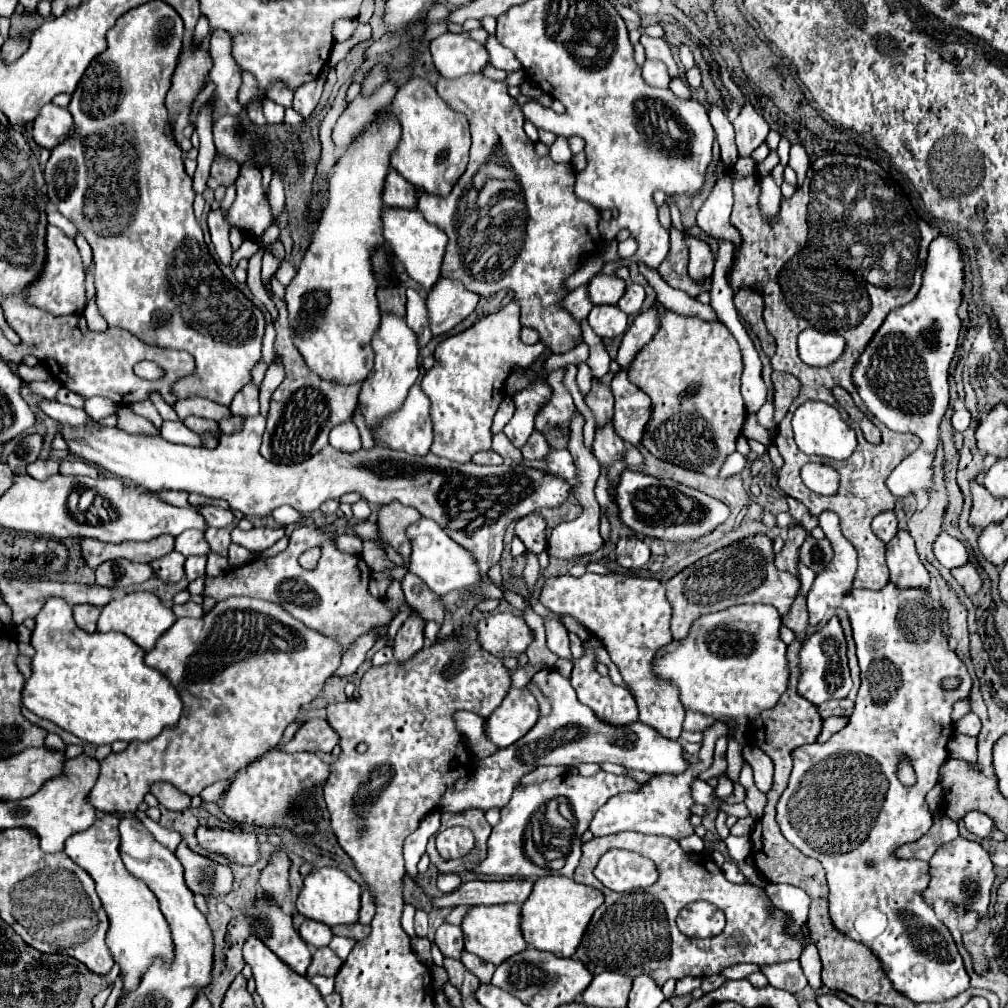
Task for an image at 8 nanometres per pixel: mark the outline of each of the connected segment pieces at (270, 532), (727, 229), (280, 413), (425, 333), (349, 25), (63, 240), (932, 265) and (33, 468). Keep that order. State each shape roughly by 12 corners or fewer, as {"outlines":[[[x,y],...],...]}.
{"outlines":[[[237,528],[231,540],[247,550],[265,550],[284,528]],[[723,174],[697,214],[701,230],[715,240],[741,236],[729,224],[733,182]],[[275,298],[273,390],[261,456],[301,464],[351,422],[357,386],[321,382],[291,342]],[[407,288],[407,326],[423,348],[431,338],[425,296]],[[337,20],[333,26],[335,42],[353,34],[358,20]],[[47,226],[47,256],[27,304],[53,316],[85,310],[79,250]],[[929,246],[915,300],[887,314],[853,368],[869,412],[921,446],[887,478],[931,488],[963,260]],[[55,460],[27,464],[27,474],[37,480],[57,474]]]}

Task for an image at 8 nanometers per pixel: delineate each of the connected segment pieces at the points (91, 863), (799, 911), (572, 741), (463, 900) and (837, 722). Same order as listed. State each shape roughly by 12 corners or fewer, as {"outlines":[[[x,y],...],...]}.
{"outlines":[[[97,812],[65,842],[97,884],[105,942],[123,994],[155,960],[171,930],[155,894],[121,862],[115,814]],[[767,884],[771,902],[793,914],[803,942],[801,922],[807,920],[809,896],[787,884]],[[555,670],[531,678],[551,714],[477,760],[441,812],[503,808],[537,766],[615,762],[689,768],[683,746],[643,722],[615,726]],[[471,880],[432,897],[435,908],[523,904],[531,880]],[[845,716],[823,720],[817,742],[827,742],[849,722]]]}

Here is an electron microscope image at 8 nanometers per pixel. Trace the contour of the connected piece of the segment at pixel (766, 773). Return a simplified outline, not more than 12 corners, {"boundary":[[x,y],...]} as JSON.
{"boundary":[[757,746],[743,748],[755,786],[767,794],[773,786],[773,762]]}

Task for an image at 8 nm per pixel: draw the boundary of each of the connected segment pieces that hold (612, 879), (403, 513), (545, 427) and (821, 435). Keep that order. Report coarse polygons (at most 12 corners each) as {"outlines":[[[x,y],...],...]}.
{"outlines":[[[611,848],[595,876],[613,892],[651,886],[653,862]],[[399,502],[385,504],[377,520],[379,538],[401,558],[411,554],[405,526],[421,518]],[[553,394],[535,414],[535,430],[565,450],[577,406]],[[823,402],[795,410],[793,432],[807,455],[845,460],[857,438]]]}

